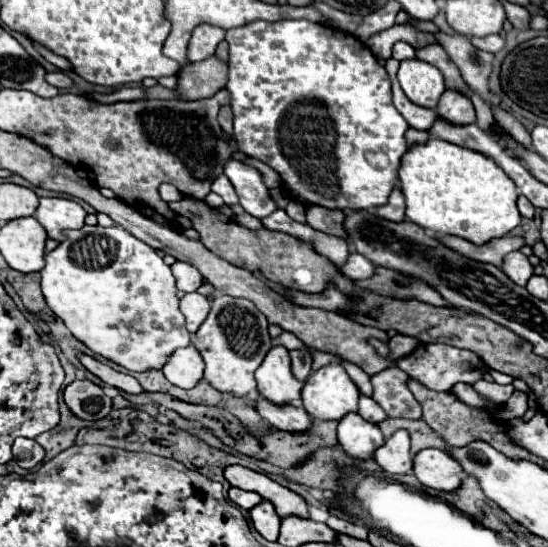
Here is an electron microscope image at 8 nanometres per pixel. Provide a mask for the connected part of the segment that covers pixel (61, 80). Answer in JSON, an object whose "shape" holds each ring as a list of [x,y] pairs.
{"shape":[[[64,71],[48,73],[48,81],[50,81],[54,87],[74,87],[74,81],[72,81]]]}

